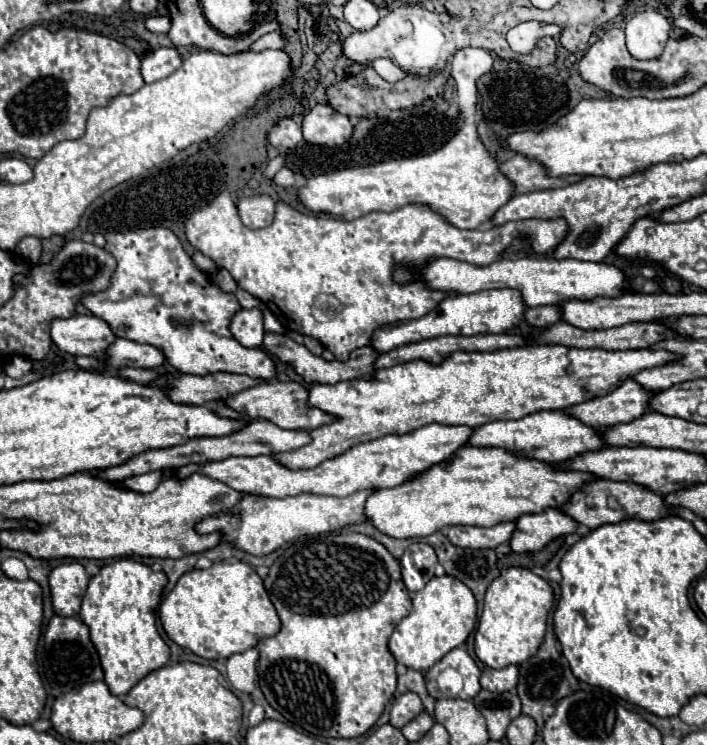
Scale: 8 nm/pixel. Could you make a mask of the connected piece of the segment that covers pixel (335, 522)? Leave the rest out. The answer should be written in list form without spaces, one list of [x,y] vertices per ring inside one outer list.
[[[357,491],[347,497],[303,493],[303,495],[295,495],[295,497],[283,497],[283,499],[247,495],[233,509],[215,513],[215,515],[203,519],[201,523],[197,523],[195,531],[199,535],[221,533],[221,541],[233,545],[235,549],[241,549],[251,555],[269,555],[275,549],[279,549],[283,543],[289,543],[295,537],[339,531],[347,525],[365,521],[363,505],[365,505],[365,499],[369,493],[371,491]]]

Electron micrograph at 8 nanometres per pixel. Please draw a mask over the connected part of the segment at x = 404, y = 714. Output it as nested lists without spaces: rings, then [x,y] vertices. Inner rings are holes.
[[[403,693],[393,701],[391,707],[391,725],[401,729],[407,725],[413,717],[417,717],[423,711],[423,703],[415,693]]]

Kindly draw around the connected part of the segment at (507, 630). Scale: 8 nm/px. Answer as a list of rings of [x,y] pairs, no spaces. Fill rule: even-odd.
[[[511,567],[489,585],[485,593],[485,607],[475,631],[475,655],[491,669],[503,669],[505,665],[521,665],[533,653],[537,653],[547,617],[553,605],[553,589],[539,575],[523,567]]]

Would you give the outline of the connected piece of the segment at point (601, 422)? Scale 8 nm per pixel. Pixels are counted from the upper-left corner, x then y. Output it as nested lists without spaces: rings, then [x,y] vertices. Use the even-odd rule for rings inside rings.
[[[633,379],[623,381],[613,393],[605,397],[593,397],[593,401],[583,401],[565,409],[567,415],[579,419],[587,427],[605,429],[617,423],[629,423],[647,411],[647,401],[653,393],[641,389]]]

